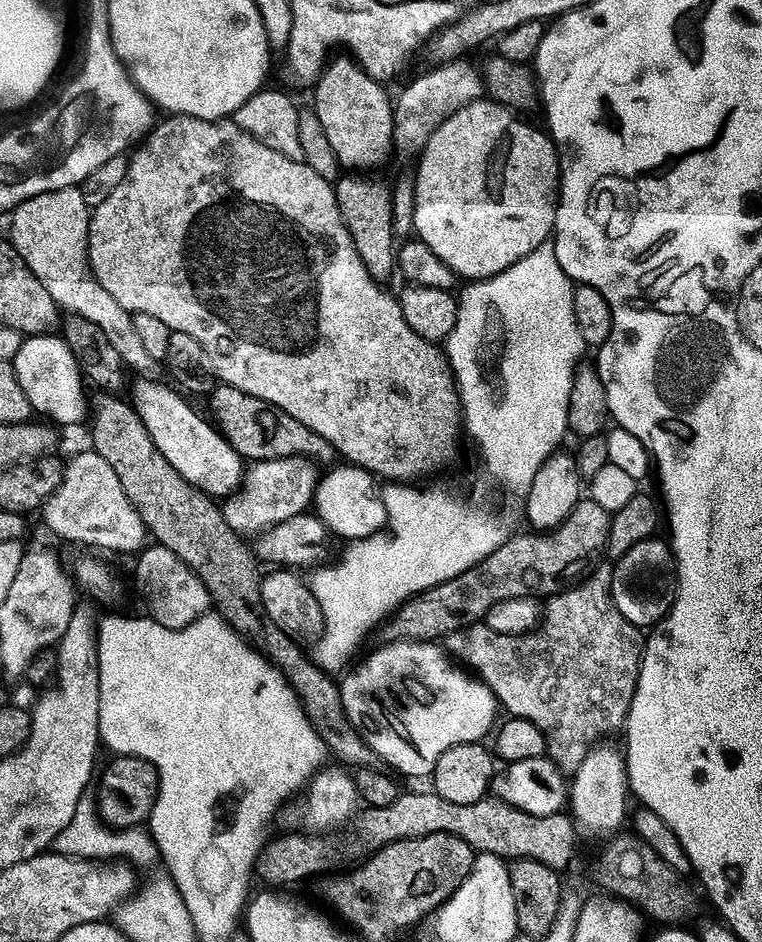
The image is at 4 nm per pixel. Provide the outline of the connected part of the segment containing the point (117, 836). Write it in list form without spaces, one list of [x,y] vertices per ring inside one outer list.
[[[85,798],[78,802],[72,821],[58,834],[55,851],[64,856],[77,856],[83,860],[103,860],[105,862],[127,862],[137,869],[148,868],[160,860],[160,850],[156,841],[143,827],[110,828],[98,815],[96,801]]]

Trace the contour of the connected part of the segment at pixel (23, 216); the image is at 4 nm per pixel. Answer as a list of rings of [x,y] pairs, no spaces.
[[[79,187],[50,190],[46,194],[38,194],[29,200],[23,200],[11,213],[12,236],[10,243],[14,250],[26,262],[26,266],[46,286],[50,298],[65,313],[86,318],[86,322],[94,322],[102,334],[110,338],[110,346],[118,350],[125,365],[136,374],[148,374],[151,368],[157,367],[157,360],[150,358],[144,348],[140,335],[132,321],[133,313],[127,312],[113,296],[92,276],[88,267],[88,218],[90,209],[83,201]]]

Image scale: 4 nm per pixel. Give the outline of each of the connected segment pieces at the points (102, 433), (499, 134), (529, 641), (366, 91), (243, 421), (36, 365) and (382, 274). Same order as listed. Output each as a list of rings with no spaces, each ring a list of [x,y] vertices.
[[[103,390],[95,395],[90,400],[91,451],[110,462],[114,474],[118,474],[118,482],[122,482],[122,490],[126,490],[126,498],[130,498],[138,510],[147,535],[172,551],[198,576],[209,592],[211,607],[218,613],[219,619],[237,636],[247,640],[288,680],[313,730],[322,738],[325,749],[341,760],[337,760],[341,765],[352,770],[373,768],[385,771],[384,761],[370,750],[370,746],[366,746],[346,718],[340,684],[332,681],[335,679],[317,667],[313,657],[309,653],[307,656],[300,649],[303,647],[278,630],[278,626],[274,626],[272,619],[265,614],[260,593],[262,572],[256,569],[258,561],[249,547],[242,546],[241,537],[232,532],[222,518],[221,505],[186,482],[186,478],[182,478],[182,474],[178,474],[178,470],[162,458],[162,450],[154,446],[154,438],[150,438],[146,426],[142,426],[142,418],[138,418],[136,409],[127,399],[119,400],[119,395]]]
[[[481,98],[462,106],[434,130],[419,153],[416,170],[415,235],[446,267],[468,282],[489,280],[514,266],[538,246],[549,243],[556,221],[560,162],[558,149],[543,127],[535,128],[515,116],[506,104]]]
[[[585,578],[558,595],[547,597],[542,608],[542,623],[531,632],[521,636],[498,634],[490,630],[488,623],[477,622],[454,630],[442,641],[449,657],[483,680],[508,716],[526,718],[526,722],[534,722],[534,726],[542,730],[548,759],[565,774],[575,774],[591,748],[625,727],[646,643],[645,633],[622,618],[618,606],[614,606],[605,581],[603,584],[592,579]]]
[[[351,58],[332,60],[319,69],[315,77],[316,89],[312,92],[311,111],[322,122],[326,139],[334,149],[341,169],[372,170],[388,155],[393,155],[392,109],[393,97],[384,93],[385,85],[373,76],[367,76],[363,68]]]
[[[217,383],[210,393],[210,399],[212,399],[213,412],[211,415],[214,417],[215,423],[224,433],[225,438],[234,446],[234,450],[245,461],[301,456],[315,461],[320,466],[328,466],[333,463],[331,460],[334,459],[334,453],[330,442],[326,442],[326,438],[314,434],[314,430],[310,430],[310,426],[302,426],[302,422],[298,422],[298,418],[290,418],[290,414],[286,414],[286,410],[282,410],[262,398],[254,398],[229,384]]]
[[[59,335],[24,336],[18,346],[18,354],[12,360],[12,369],[33,413],[41,412],[44,415],[41,417],[57,425],[76,424],[83,416],[85,419],[88,408],[87,397],[84,398],[86,381],[80,375],[80,367],[70,346]]]
[[[344,174],[335,181],[336,201],[338,202],[338,210],[342,214],[342,222],[346,226],[346,230],[350,234],[350,238],[354,242],[354,250],[358,250],[358,258],[362,258],[362,262],[370,274],[378,281],[388,282],[393,274],[397,271],[398,257],[398,241],[392,233],[392,194],[389,185],[383,184],[380,180],[371,180],[368,174]]]

